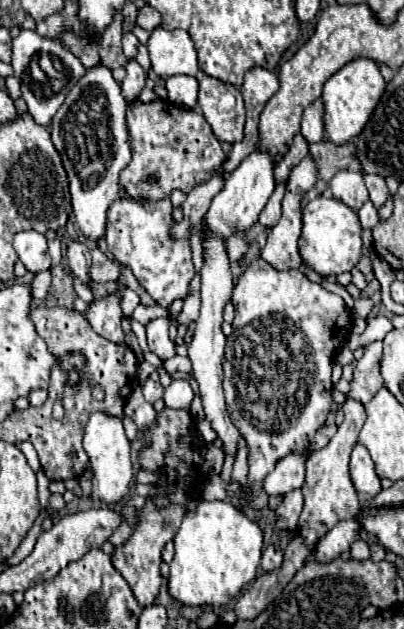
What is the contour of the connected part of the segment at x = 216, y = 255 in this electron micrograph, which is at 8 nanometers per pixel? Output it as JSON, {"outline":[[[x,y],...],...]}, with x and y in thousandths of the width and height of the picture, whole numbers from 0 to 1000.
{"outline":[[[522,377],[517,383],[507,383],[507,418],[498,428],[498,501],[483,510],[483,533],[478,542],[468,548],[468,568],[488,571],[542,571],[552,568],[552,555],[557,555],[557,533],[547,526],[547,514],[552,514],[552,488],[557,482],[572,475],[572,463],[577,463],[577,437],[567,428],[567,412],[562,412],[562,399],[557,390],[542,377]]]}

